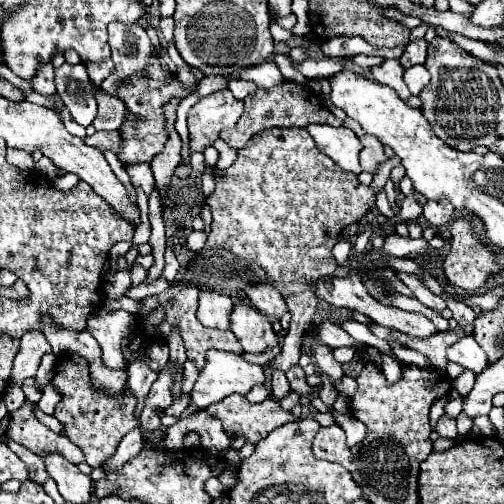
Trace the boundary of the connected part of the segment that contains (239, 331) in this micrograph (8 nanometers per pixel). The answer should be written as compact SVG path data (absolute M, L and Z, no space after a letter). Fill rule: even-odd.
M246 303L234 305L230 331L236 335L246 353L262 353L268 347L278 345L278 335L272 331L270 319Z

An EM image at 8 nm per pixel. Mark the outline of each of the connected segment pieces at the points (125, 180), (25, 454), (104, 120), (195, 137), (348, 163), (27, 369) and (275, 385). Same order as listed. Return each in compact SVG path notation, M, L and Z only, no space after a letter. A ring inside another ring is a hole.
M106 150L103 154L116 177L126 187L128 196L130 197L131 201L136 203L136 190L130 181L130 178L125 170L125 166L119 161L116 153L112 150Z
M6 437L6 445L26 463L26 467L28 467L28 479L30 481L36 481L36 483L44 483L46 479L48 479L48 473L46 473L46 469L44 469L44 463L42 463L42 457L38 457L36 453L32 453L30 449L24 449L22 445L16 445L16 441L12 441L12 439L8 439Z
M94 86L95 99L98 99L98 115L94 119L94 129L96 131L116 131L122 125L122 117L124 117L124 103L118 101L118 97L114 95L106 95L104 91L100 91Z
M220 89L198 99L198 103L188 113L192 151L202 153L206 147L210 147L218 139L222 129L236 125L242 113L244 103L232 97L230 89Z
M308 125L306 131L312 135L322 153L332 157L344 171L360 175L360 151L362 143L348 127L330 127L330 125Z
M28 331L20 339L20 351L16 355L16 367L12 371L12 381L22 383L28 377L34 377L38 365L46 353L50 353L50 345L40 331Z
M268 363L268 369L270 369L270 377L272 377L272 395L282 397L284 393L290 391L290 387L288 387L288 379L286 379L284 373L280 373L280 369L272 369L270 363Z

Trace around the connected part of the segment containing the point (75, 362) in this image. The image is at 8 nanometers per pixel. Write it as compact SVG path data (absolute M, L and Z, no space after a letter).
M68 353L58 359L54 379L50 383L56 385L58 393L62 395L60 403L56 405L54 417L64 425L66 437L82 449L82 453L86 455L86 463L92 469L100 469L100 465L104 465L104 457L110 457L116 451L120 437L138 427L138 419L134 415L138 401L134 393L127 385L119 397L108 397L104 391L98 391L92 385L88 361L84 361L84 357L80 357L78 353Z

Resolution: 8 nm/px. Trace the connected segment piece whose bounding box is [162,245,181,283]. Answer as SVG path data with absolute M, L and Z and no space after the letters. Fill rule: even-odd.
M167 245L164 254L165 266L162 276L169 282L173 282L178 271L180 270L180 264L172 251L172 248Z

